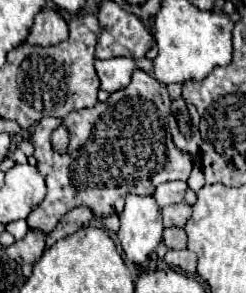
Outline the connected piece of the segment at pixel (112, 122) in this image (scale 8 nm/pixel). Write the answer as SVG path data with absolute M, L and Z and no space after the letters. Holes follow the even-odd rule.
M136 69L128 87L112 93L106 103L96 103L94 109L78 109L64 119L46 117L42 119L30 141L34 143L36 167L48 185L44 201L28 215L28 225L50 233L60 217L74 207L86 205L96 217L108 213L120 213L124 197L128 193L152 195L160 183L188 181L192 171L192 157L180 151L168 129L170 95L166 85L156 81L150 73ZM86 119L92 121L86 139ZM64 123L70 129L70 147L66 155L56 153L50 147L50 133Z

